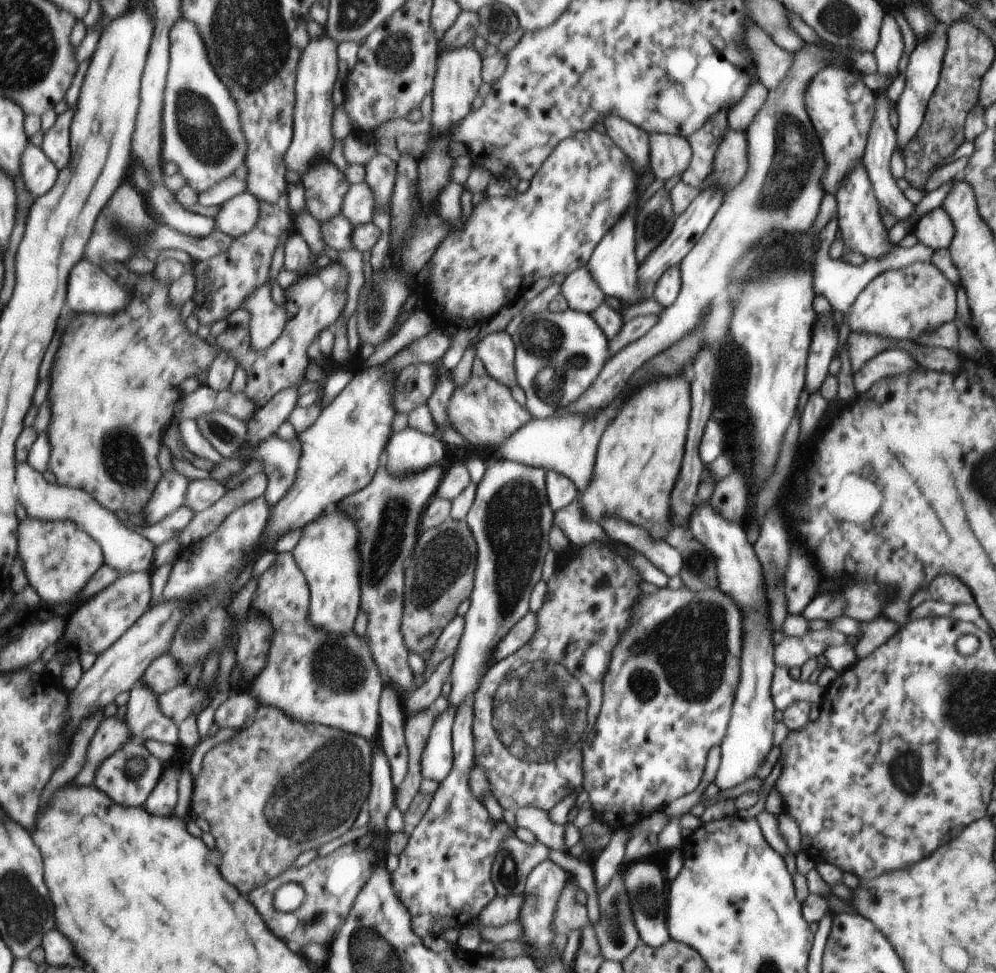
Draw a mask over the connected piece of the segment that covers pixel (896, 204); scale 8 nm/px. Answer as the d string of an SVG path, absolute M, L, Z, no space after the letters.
M886 88L878 90L878 96L881 96L877 103L876 118L872 122L872 130L869 131L868 146L865 148L861 164L868 171L869 180L872 181L872 188L875 190L876 199L889 214L892 214L896 220L909 220L911 214L915 212L915 206L905 197L904 193L897 187L895 179L891 177L889 171L889 156L895 149L895 132L889 124L889 108L892 104L885 96Z

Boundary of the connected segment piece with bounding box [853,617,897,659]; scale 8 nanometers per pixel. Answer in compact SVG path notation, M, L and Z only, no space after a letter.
M877 618L872 622L861 622L862 638L854 646L853 653L858 659L865 658L875 648L883 644L894 632L897 630L896 623L889 620L883 620L885 618Z

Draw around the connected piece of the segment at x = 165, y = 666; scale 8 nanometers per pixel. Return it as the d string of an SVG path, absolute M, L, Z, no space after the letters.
M170 653L159 656L149 670L145 672L144 678L141 680L145 682L149 688L153 688L153 692L158 695L171 692L178 686L187 684L190 676L187 676L181 668L181 664L177 662L177 658Z

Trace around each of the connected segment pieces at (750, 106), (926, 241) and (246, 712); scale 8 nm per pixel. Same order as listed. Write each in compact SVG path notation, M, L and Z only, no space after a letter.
M746 80L747 86L744 86L743 96L727 110L728 129L733 132L743 132L753 120L753 114L757 111L767 96L768 90L759 82L759 80Z
M939 206L924 214L914 224L911 232L919 244L935 251L938 248L948 248L956 229L952 217Z
M232 692L215 711L214 723L225 728L241 728L259 707L259 700L252 694Z

